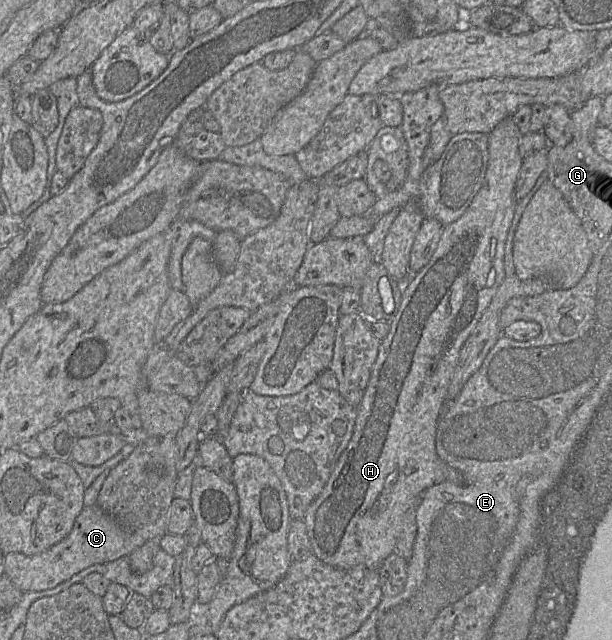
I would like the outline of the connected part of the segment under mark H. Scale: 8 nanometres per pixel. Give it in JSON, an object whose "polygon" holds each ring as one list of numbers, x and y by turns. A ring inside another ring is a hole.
{"polygon":[[513,116,507,117,501,121,488,134,489,161,483,186,476,194,464,214,458,220,444,226,438,247,429,262,419,272,412,273,410,279,405,283,400,308,395,318,390,322,389,333,380,344,378,356,373,365,362,401,357,408,357,417,352,437,346,449,342,452,335,464,323,490,309,505,304,518,302,519,307,528,313,554,328,565,339,569,350,569,356,566,379,569,384,560,391,553,396,551,396,543,404,514,411,506,416,503,418,504,418,501,424,491,429,487,444,481,451,481,454,483,461,483,463,481,462,474,458,470,446,464,436,452,435,440,437,423,446,403,448,388,460,350,477,326,485,310,489,307,498,288,506,278,504,271,505,242,518,204,515,199,515,185,524,161,519,152,519,144,522,136,523,135,516,125]]}

